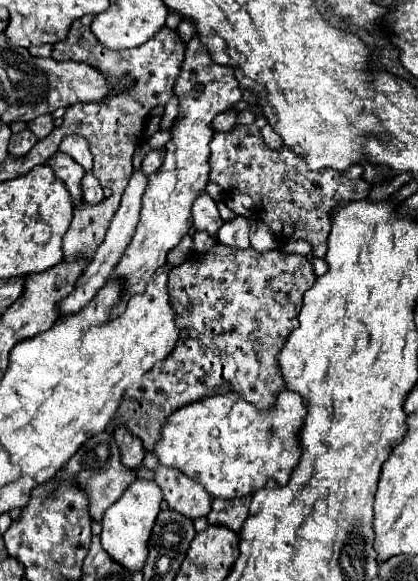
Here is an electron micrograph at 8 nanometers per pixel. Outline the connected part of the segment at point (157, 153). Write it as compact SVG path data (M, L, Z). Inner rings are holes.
M151 150L145 158L143 158L143 164L141 164L141 170L149 176L153 172L159 170L159 166L163 164L163 158L165 158L165 152L163 150Z

